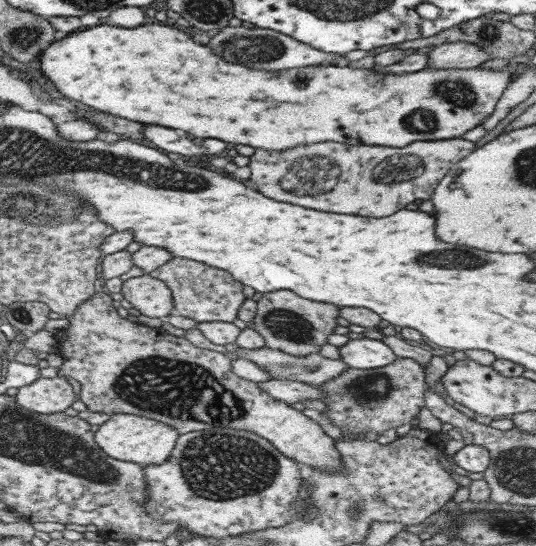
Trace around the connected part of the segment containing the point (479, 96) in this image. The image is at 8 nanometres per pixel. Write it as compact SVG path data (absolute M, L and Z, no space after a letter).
M98 25L94 29L86 29L80 33L72 33L72 35L64 35L66 39L52 43L39 57L39 69L44 73L48 80L55 84L56 88L64 95L64 102L67 103L84 103L88 107L112 113L116 117L124 117L130 121L138 121L138 123L148 123L148 125L162 125L162 127L170 127L170 129L182 129L188 131L192 129L192 135L198 135L202 139L206 137L214 137L214 139L222 139L228 143L236 143L236 145L248 145L255 149L268 149L274 151L282 151L282 149L292 149L298 143L300 145L312 145L312 143L320 143L320 141L335 141L340 143L348 143L356 145L384 145L388 147L403 148L410 145L413 141L438 141L449 140L452 138L461 138L465 133L491 117L490 115L496 107L496 103L500 101L502 93L506 91L506 87L510 85L510 71L494 71L492 69L482 69L482 67L474 67L469 69L424 69L414 73L401 74L384 74L384 72L374 73L374 69L356 69L356 67L345 66L344 68L337 65L328 65L327 67L302 67L302 69L282 69L282 71L262 71L262 69L250 69L244 65L236 65L236 63L228 63L222 57L218 57L216 53L212 53L210 47L194 43L190 35L186 35L184 31L178 31L174 27L164 27L164 25L142 25L138 29L122 29L122 27L110 27L110 25Z

